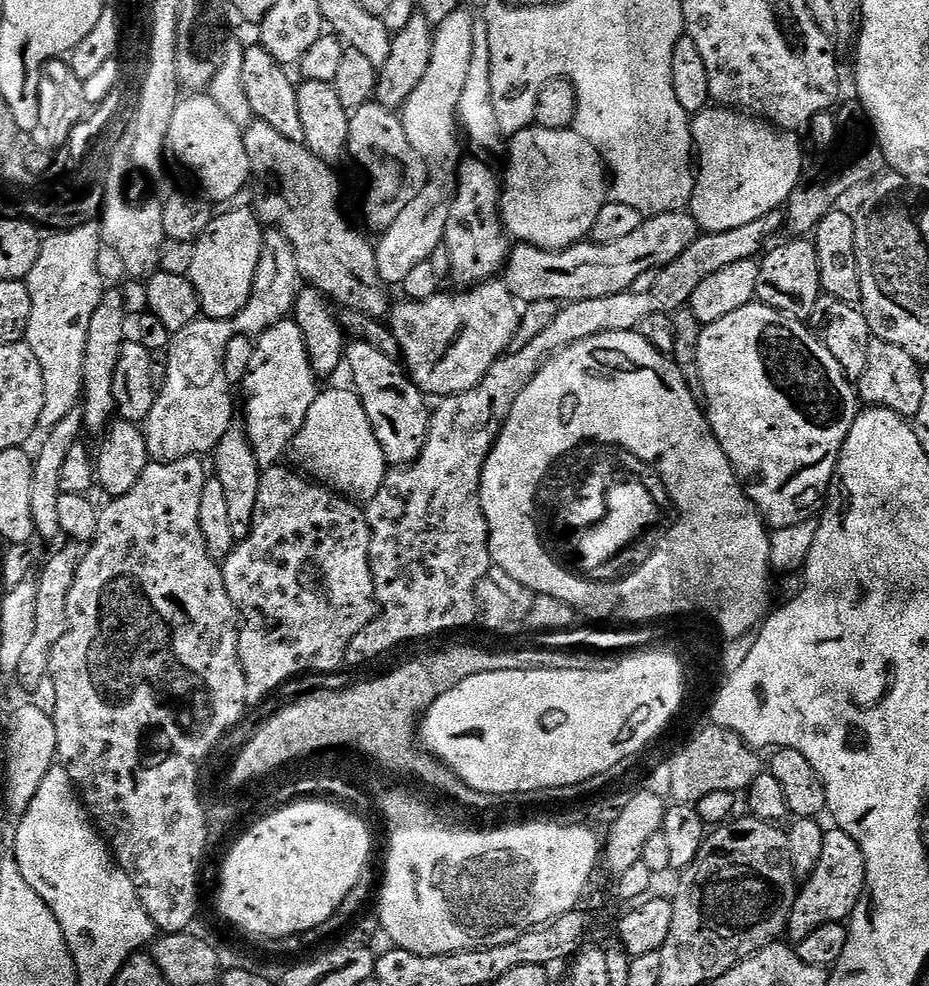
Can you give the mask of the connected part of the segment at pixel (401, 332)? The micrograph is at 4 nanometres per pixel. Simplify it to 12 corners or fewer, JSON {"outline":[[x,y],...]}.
{"outline":[[503,279],[390,312],[429,397],[462,394],[509,351],[521,309]]}

